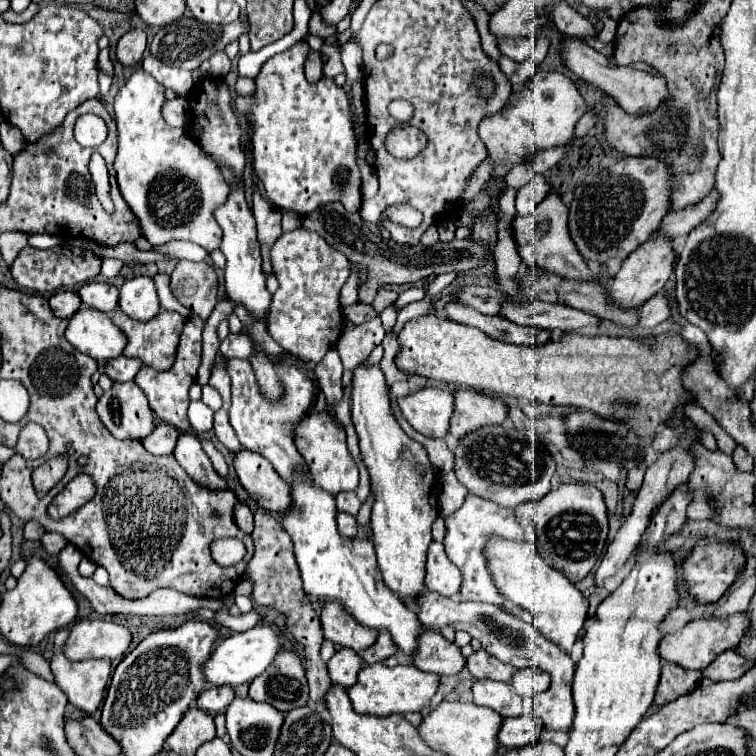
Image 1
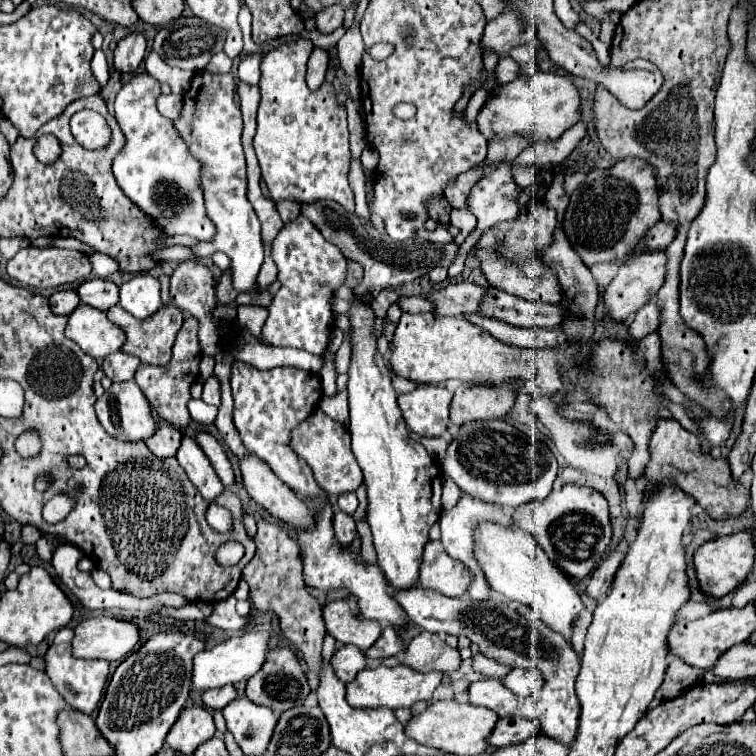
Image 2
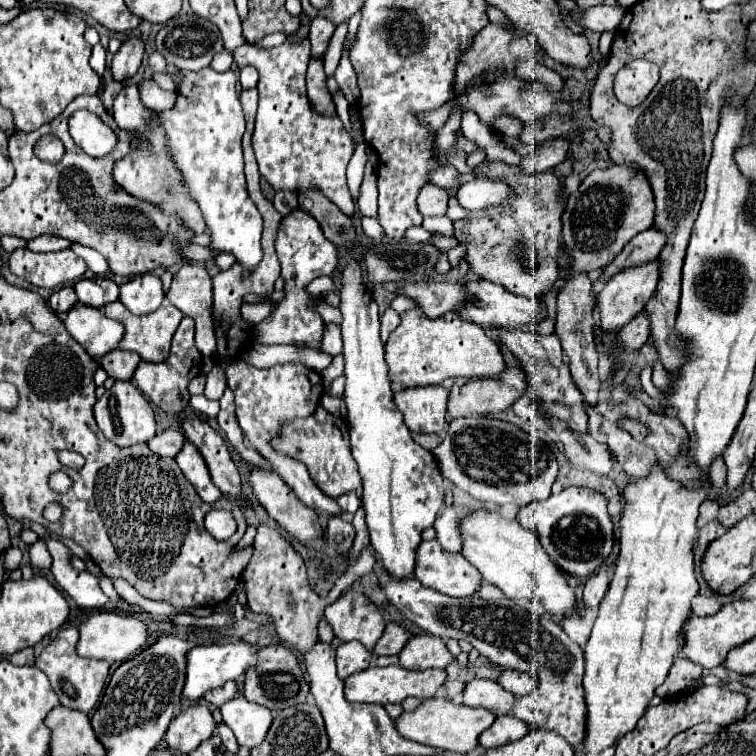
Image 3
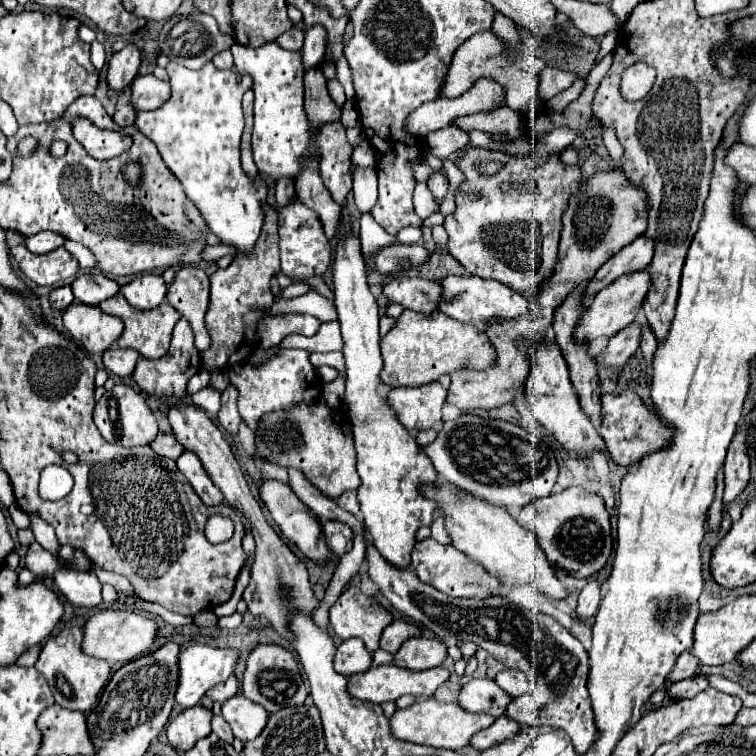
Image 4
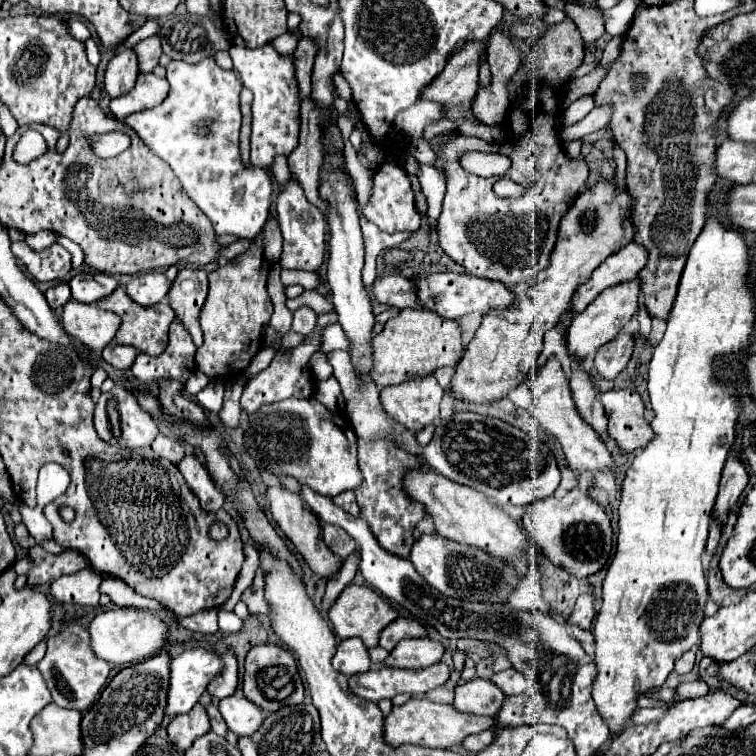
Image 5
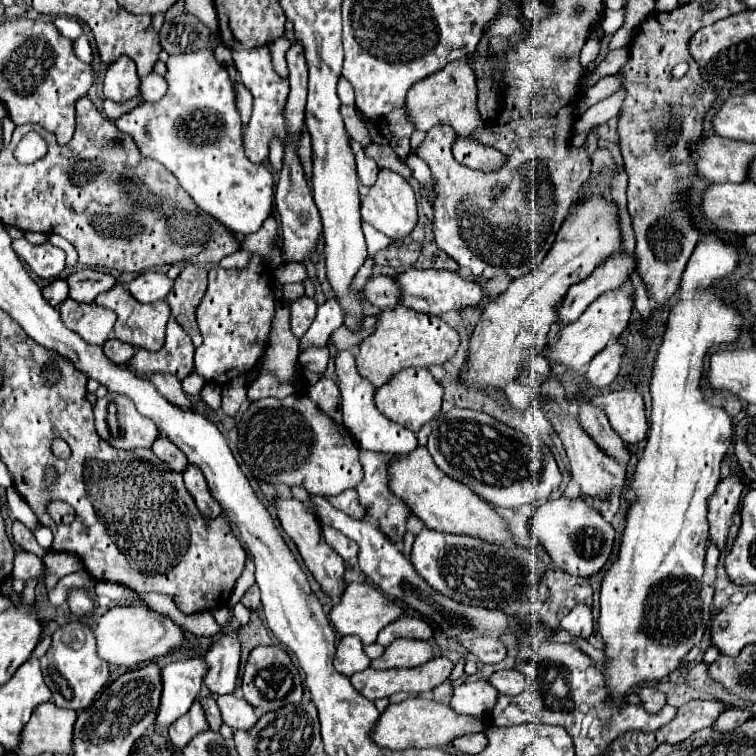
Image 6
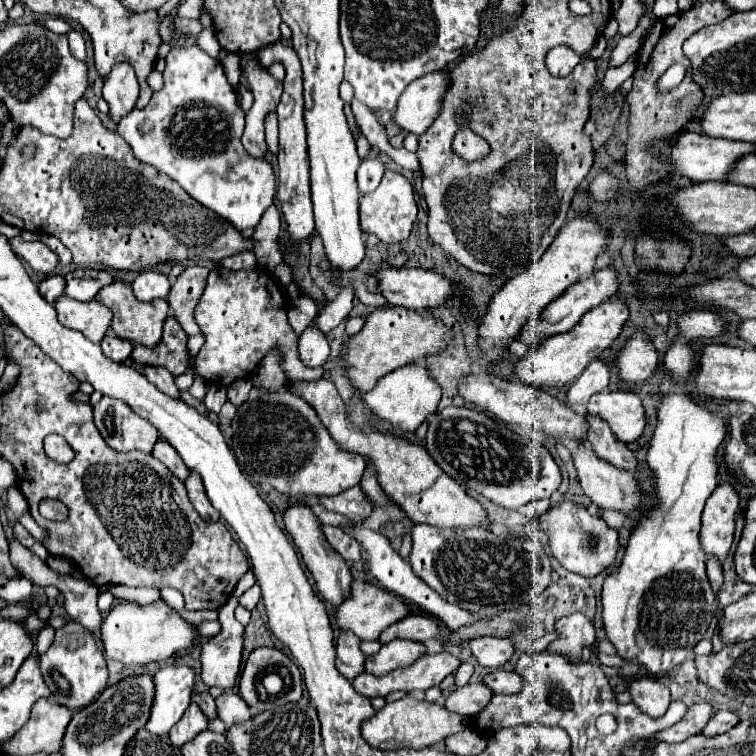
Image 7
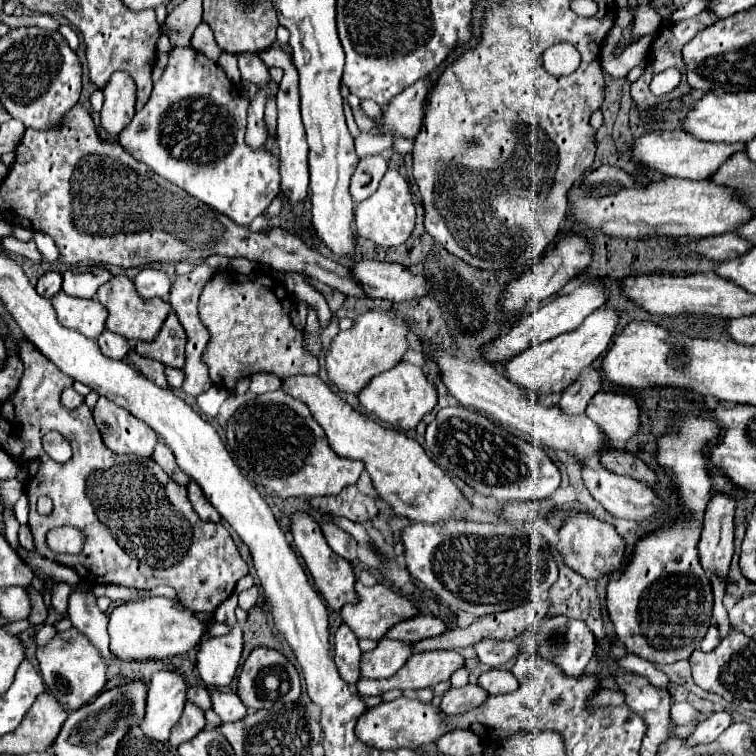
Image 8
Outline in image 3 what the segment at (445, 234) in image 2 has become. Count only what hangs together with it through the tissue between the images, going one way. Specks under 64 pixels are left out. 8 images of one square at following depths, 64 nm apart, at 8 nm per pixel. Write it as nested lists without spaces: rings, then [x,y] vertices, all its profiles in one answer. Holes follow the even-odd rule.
[[[420,226],[420,228],[410,228],[410,230],[406,232],[406,238],[408,238],[408,240],[416,240],[416,242],[432,242],[432,240],[434,240],[434,232],[424,230],[422,226]]]

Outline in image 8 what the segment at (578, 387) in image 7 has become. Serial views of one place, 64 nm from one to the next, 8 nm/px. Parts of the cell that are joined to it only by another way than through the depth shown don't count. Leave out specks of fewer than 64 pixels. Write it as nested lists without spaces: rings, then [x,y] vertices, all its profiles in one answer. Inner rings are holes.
[[[588,368],[572,386],[566,388],[560,408],[566,414],[584,414],[588,400],[602,388],[602,374],[598,368]]]

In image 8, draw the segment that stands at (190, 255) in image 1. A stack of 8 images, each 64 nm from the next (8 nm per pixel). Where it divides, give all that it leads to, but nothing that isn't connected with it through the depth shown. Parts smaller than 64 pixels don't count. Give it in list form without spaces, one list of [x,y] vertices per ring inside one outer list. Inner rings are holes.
[[[192,46],[170,50],[168,58],[168,66],[162,78],[154,84],[148,104],[134,114],[132,122],[124,128],[124,132],[120,132],[118,140],[138,162],[148,164],[154,172],[178,184],[196,200],[232,218],[236,224],[248,226],[256,216],[264,214],[264,210],[280,192],[278,158],[264,148],[252,150],[250,146],[246,146],[244,132],[250,100],[234,88],[234,84],[226,78],[224,70],[216,62],[212,62]]]

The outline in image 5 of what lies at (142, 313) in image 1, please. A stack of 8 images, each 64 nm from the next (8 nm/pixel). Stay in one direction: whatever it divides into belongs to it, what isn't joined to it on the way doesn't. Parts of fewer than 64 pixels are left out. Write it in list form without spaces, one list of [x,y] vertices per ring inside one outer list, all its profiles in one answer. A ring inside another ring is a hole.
[[[146,272],[126,284],[126,294],[140,306],[152,306],[166,298],[170,280],[160,272]]]

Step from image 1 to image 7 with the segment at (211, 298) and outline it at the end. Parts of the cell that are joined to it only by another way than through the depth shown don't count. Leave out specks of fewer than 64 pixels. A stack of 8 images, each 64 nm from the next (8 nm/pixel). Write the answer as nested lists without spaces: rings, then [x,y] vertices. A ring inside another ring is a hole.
[[[188,266],[176,280],[176,284],[170,288],[168,294],[168,304],[172,308],[174,318],[180,322],[184,332],[188,334],[188,348],[190,348],[190,366],[194,370],[194,358],[204,344],[204,336],[194,320],[194,308],[204,292],[206,286],[206,276],[208,276],[206,266]]]

